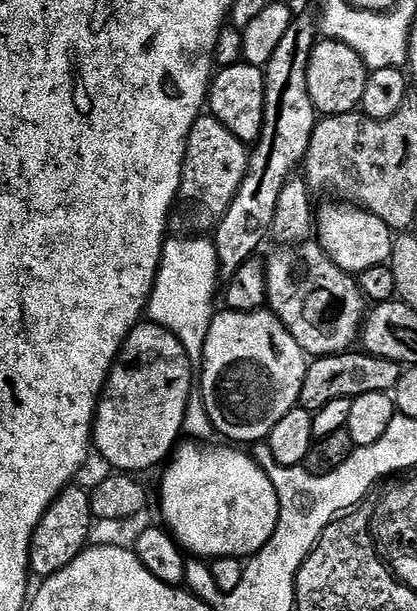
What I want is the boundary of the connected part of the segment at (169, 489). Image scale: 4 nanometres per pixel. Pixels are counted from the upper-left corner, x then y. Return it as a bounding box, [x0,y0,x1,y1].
[161,449,281,559]

